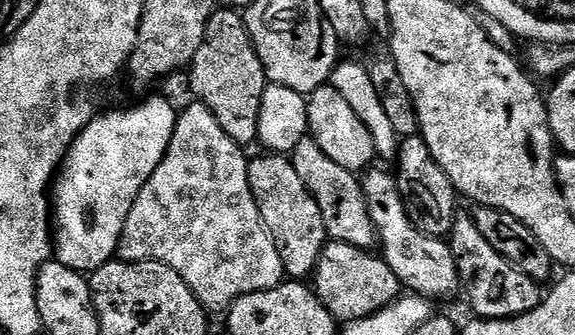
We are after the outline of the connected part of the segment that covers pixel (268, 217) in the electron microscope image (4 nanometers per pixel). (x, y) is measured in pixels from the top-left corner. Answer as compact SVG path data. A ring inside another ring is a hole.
M272 152L262 155L249 163L249 183L259 204L259 216L271 240L275 240L275 248L279 248L279 260L283 260L286 275L293 280L308 279L316 271L321 254L330 241L323 224L323 212L319 212L315 196L311 196L307 184L303 184L299 172L295 172L286 155Z

